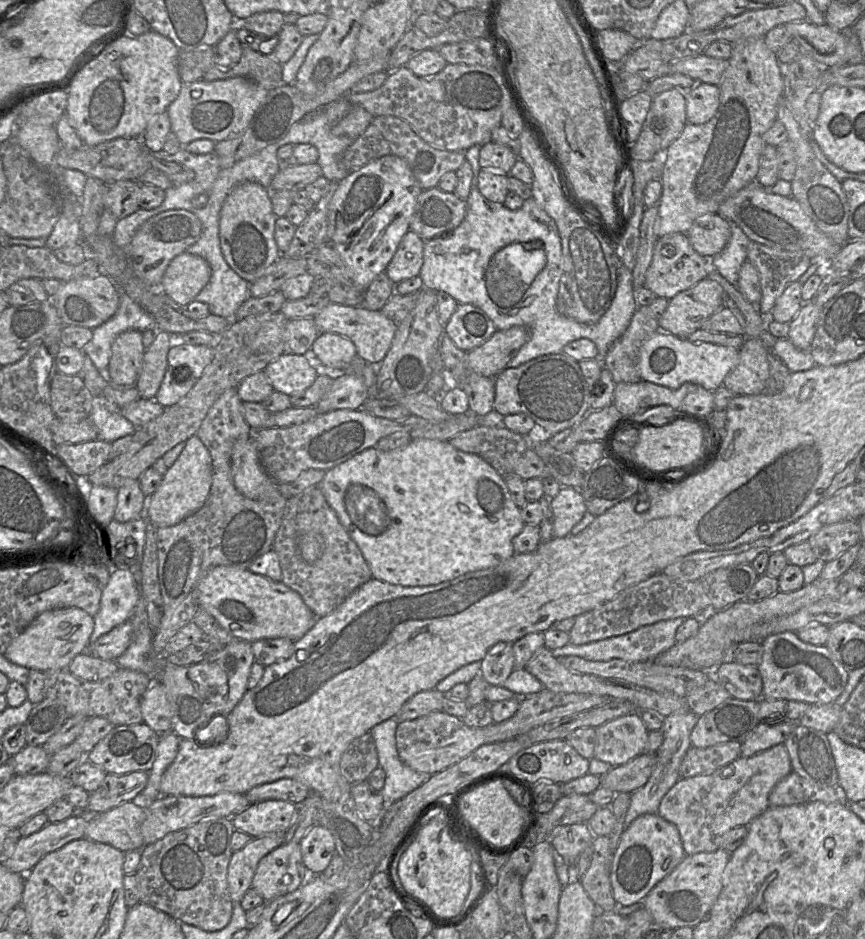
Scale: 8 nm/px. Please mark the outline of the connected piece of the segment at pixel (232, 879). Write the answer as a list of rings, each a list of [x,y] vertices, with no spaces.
[[[272,833],[252,838],[241,850],[233,852],[228,865],[227,882],[234,903],[240,903],[251,888],[259,861],[284,844],[285,833]]]

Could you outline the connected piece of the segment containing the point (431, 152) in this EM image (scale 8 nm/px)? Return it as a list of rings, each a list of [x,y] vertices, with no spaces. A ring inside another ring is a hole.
[[[395,116],[373,117],[363,134],[339,156],[339,164],[347,171],[359,169],[372,160],[386,155],[404,159],[422,190],[437,187],[441,177],[457,169],[466,161],[465,150],[440,150],[420,138],[409,123]]]

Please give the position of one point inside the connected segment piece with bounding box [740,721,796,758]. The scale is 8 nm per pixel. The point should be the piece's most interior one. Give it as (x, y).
(764, 736)

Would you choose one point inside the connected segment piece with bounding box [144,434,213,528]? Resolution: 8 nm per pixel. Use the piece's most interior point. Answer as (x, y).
(185, 487)

